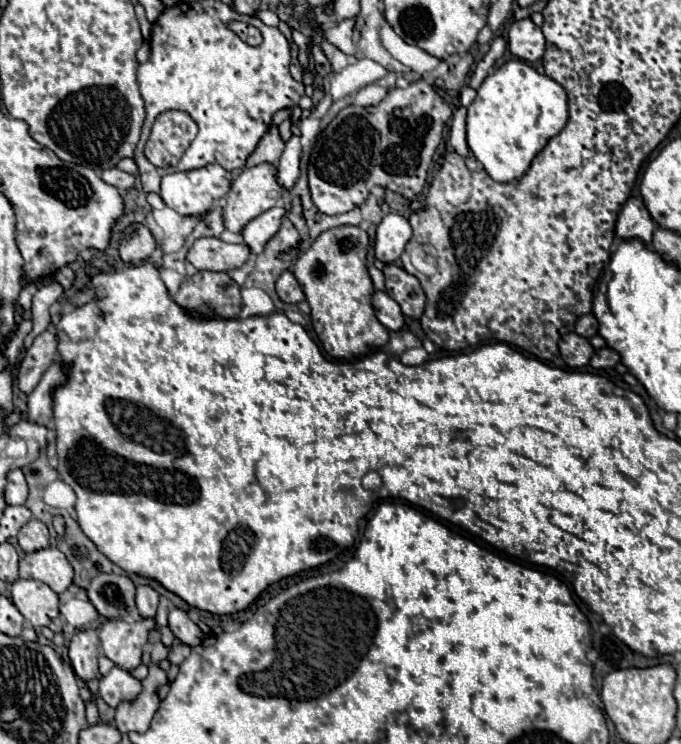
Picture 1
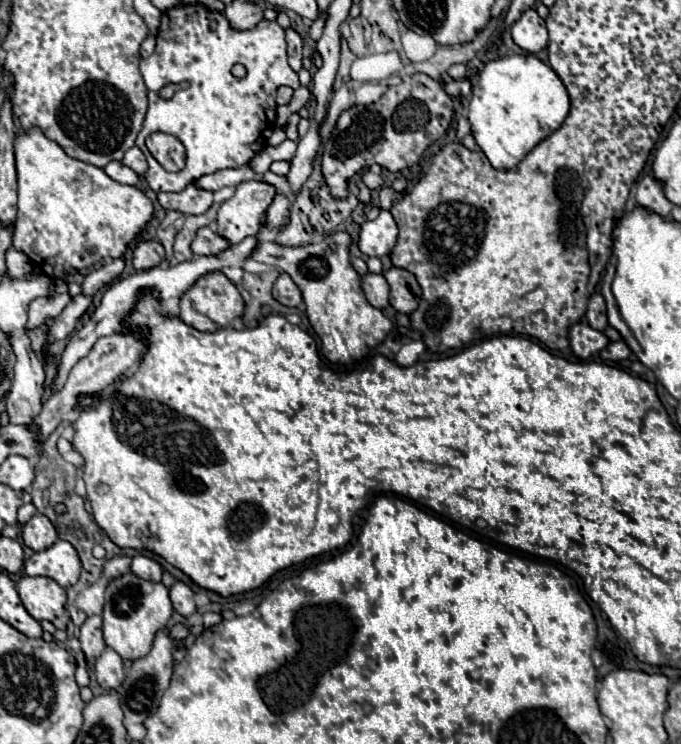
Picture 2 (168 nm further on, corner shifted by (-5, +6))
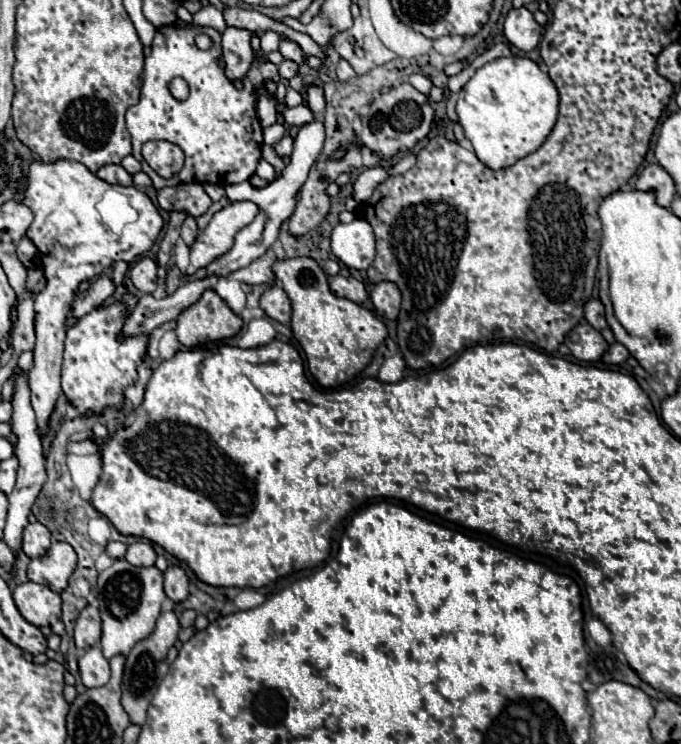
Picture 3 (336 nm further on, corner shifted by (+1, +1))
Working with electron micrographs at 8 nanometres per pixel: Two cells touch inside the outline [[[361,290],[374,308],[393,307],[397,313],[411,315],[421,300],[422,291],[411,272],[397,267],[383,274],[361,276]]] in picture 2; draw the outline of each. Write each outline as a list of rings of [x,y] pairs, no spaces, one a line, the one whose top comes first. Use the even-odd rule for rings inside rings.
[[[397,267],[389,268],[382,276],[389,283],[389,305],[397,313],[411,315],[417,309],[422,295],[415,276]]]
[[[365,274],[361,276],[361,290],[366,300],[374,308],[385,309],[389,305],[389,283],[382,274]]]

